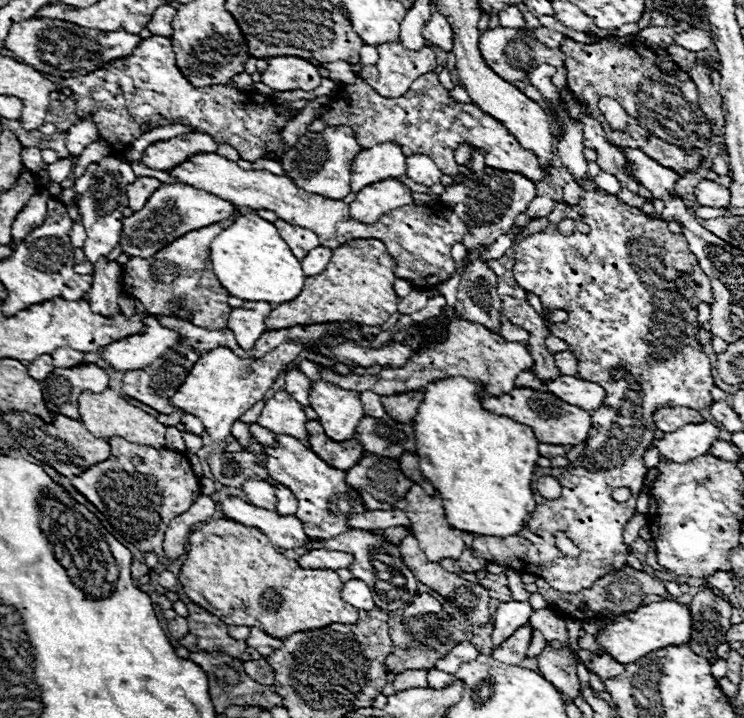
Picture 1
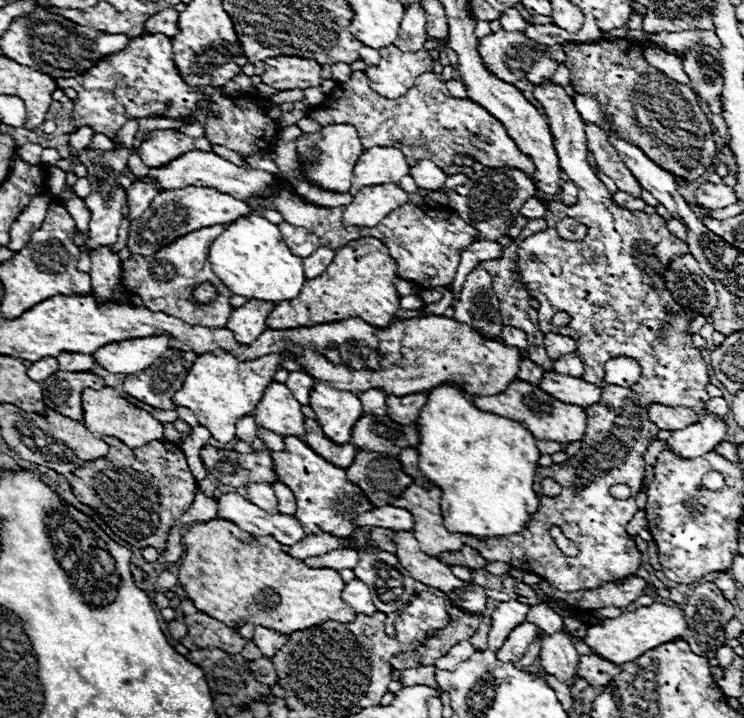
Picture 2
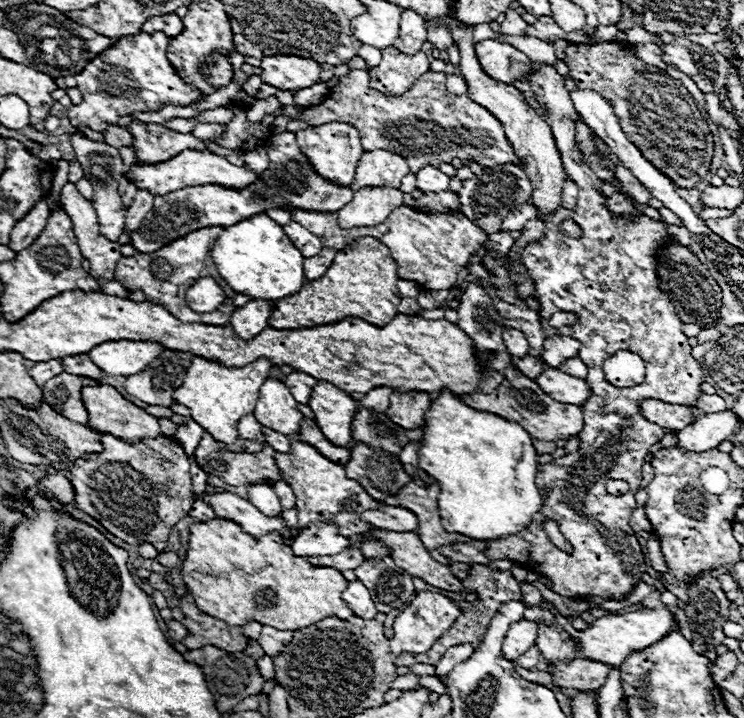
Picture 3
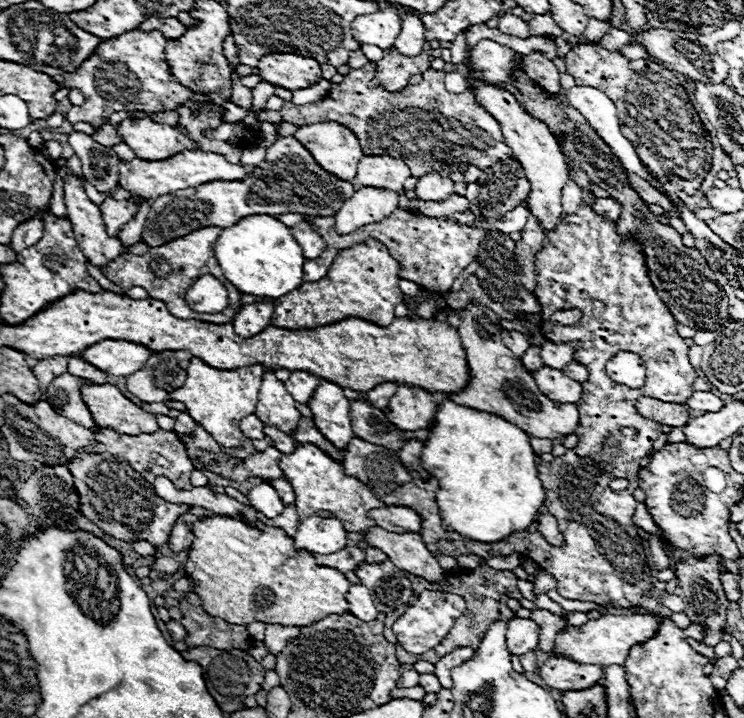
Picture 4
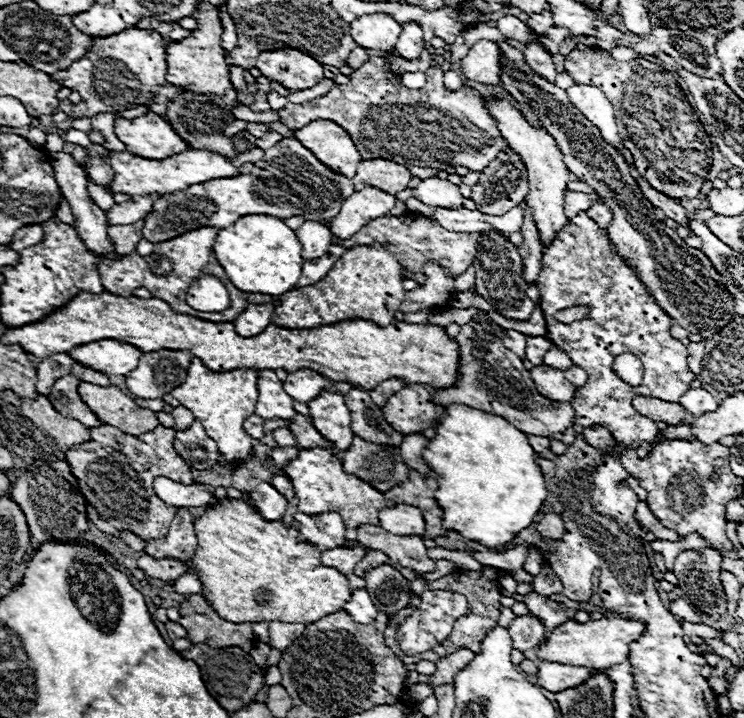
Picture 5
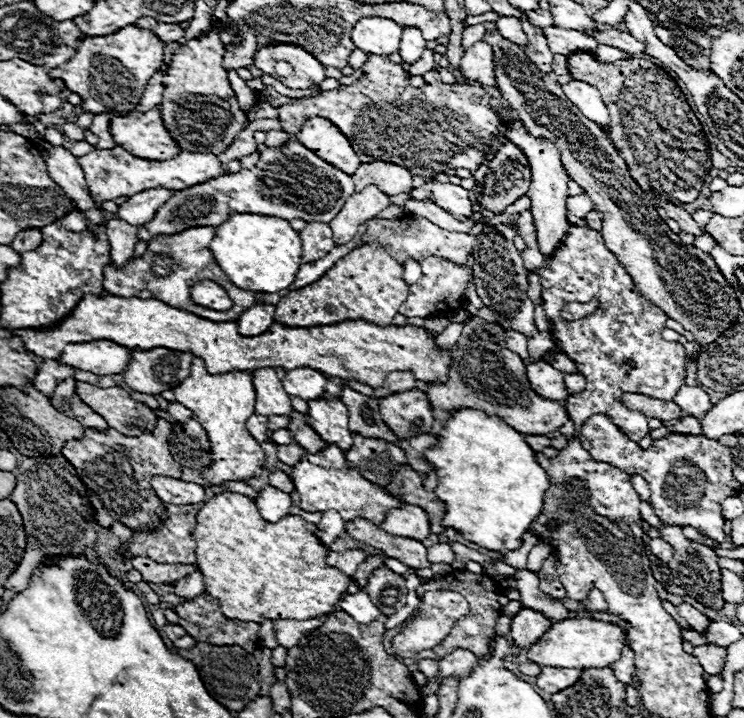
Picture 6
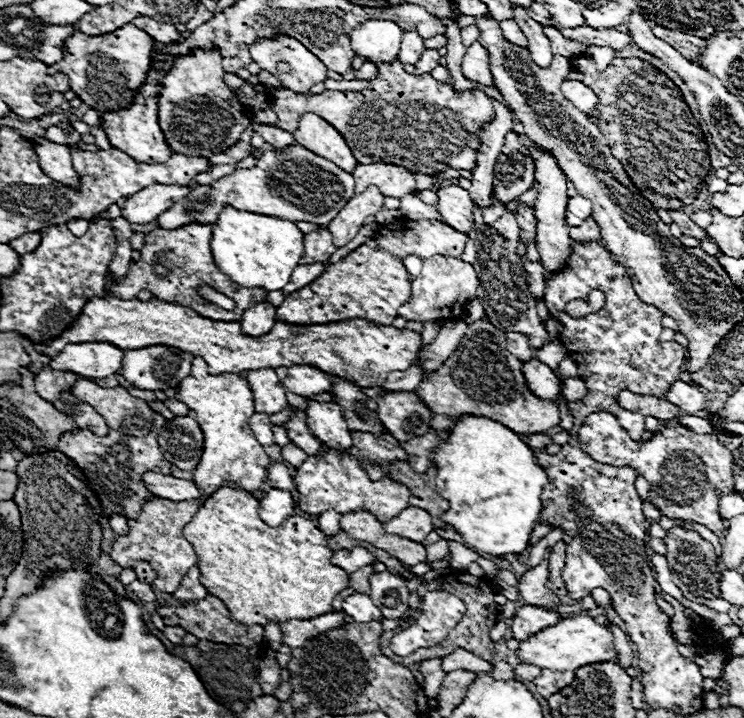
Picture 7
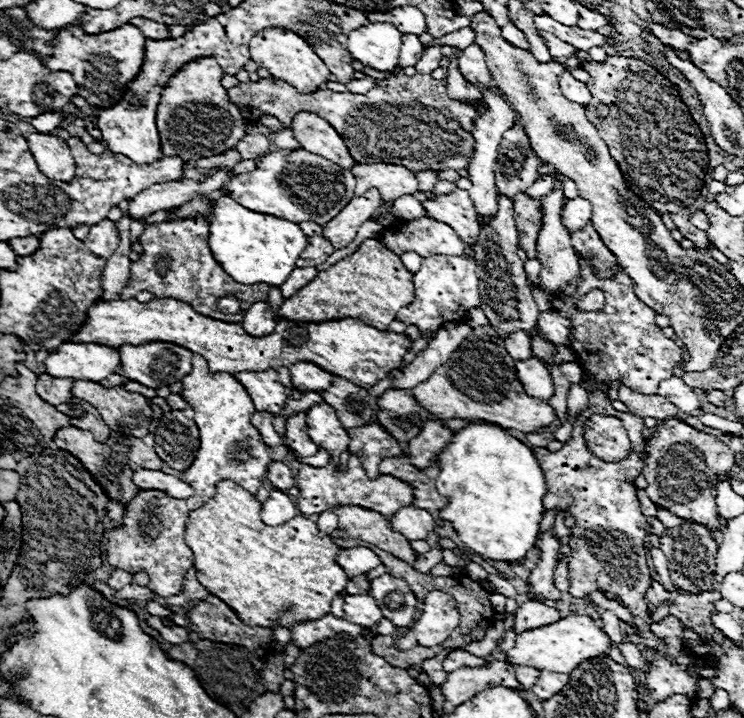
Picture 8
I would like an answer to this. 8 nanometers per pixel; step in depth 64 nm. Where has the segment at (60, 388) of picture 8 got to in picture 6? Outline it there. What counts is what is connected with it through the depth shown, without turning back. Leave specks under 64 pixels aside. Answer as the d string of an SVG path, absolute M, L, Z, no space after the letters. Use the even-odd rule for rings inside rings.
M44 360L38 368L36 378L34 378L34 388L50 398L54 394L56 384L66 378L74 378L72 366L66 366L60 360Z

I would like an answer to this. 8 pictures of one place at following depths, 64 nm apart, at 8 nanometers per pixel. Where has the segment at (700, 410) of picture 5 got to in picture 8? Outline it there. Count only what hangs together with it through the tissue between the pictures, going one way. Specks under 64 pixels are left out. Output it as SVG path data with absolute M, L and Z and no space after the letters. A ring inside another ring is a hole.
M678 376L662 380L660 388L658 388L658 394L664 396L666 400L670 400L674 406L678 406L686 414L692 414L692 412L700 410L698 394L694 392L694 388L686 386L684 380L678 378Z

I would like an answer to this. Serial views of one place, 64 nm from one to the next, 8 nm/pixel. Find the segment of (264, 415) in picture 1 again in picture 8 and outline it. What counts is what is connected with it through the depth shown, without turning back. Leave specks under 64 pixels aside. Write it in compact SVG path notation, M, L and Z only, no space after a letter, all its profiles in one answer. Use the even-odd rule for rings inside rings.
M275 369L262 370L262 374L236 374L236 378L248 390L258 412L278 414L286 406L286 388L280 384Z

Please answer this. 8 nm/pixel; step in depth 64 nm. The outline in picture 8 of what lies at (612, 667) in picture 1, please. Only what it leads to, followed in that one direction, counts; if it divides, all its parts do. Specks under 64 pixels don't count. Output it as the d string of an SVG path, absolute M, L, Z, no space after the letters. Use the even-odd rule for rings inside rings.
M542 670L536 684L534 684L534 694L540 698L540 700L548 700L552 698L554 694L558 694L566 682L570 680L570 674L558 674L558 672L548 672L548 670Z

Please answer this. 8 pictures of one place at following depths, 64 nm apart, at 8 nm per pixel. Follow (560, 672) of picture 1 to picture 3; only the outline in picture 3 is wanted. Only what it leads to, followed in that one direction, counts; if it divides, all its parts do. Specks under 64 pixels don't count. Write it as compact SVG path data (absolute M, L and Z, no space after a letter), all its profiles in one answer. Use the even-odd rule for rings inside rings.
M538 622L536 646L540 648L542 658L548 666L554 662L572 662L576 658L576 648L570 642L568 632L560 624L548 628L542 622Z

